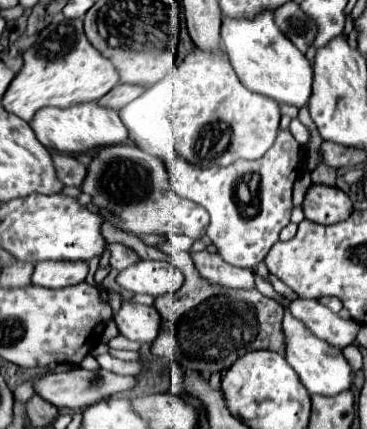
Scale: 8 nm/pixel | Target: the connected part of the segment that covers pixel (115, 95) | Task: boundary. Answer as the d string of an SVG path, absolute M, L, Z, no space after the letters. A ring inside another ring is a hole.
M120 83L116 85L112 91L108 91L98 103L102 103L104 107L110 109L122 109L126 103L130 103L132 99L136 99L144 89L140 85L128 85L128 83Z

